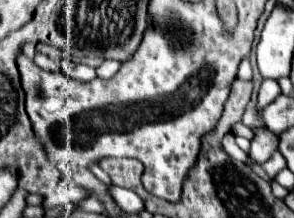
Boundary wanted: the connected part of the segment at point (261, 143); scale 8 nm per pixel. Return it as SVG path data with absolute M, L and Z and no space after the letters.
M260 124L256 128L252 128L254 138L250 140L250 158L256 164L266 162L278 148L278 134L274 134L268 126Z

